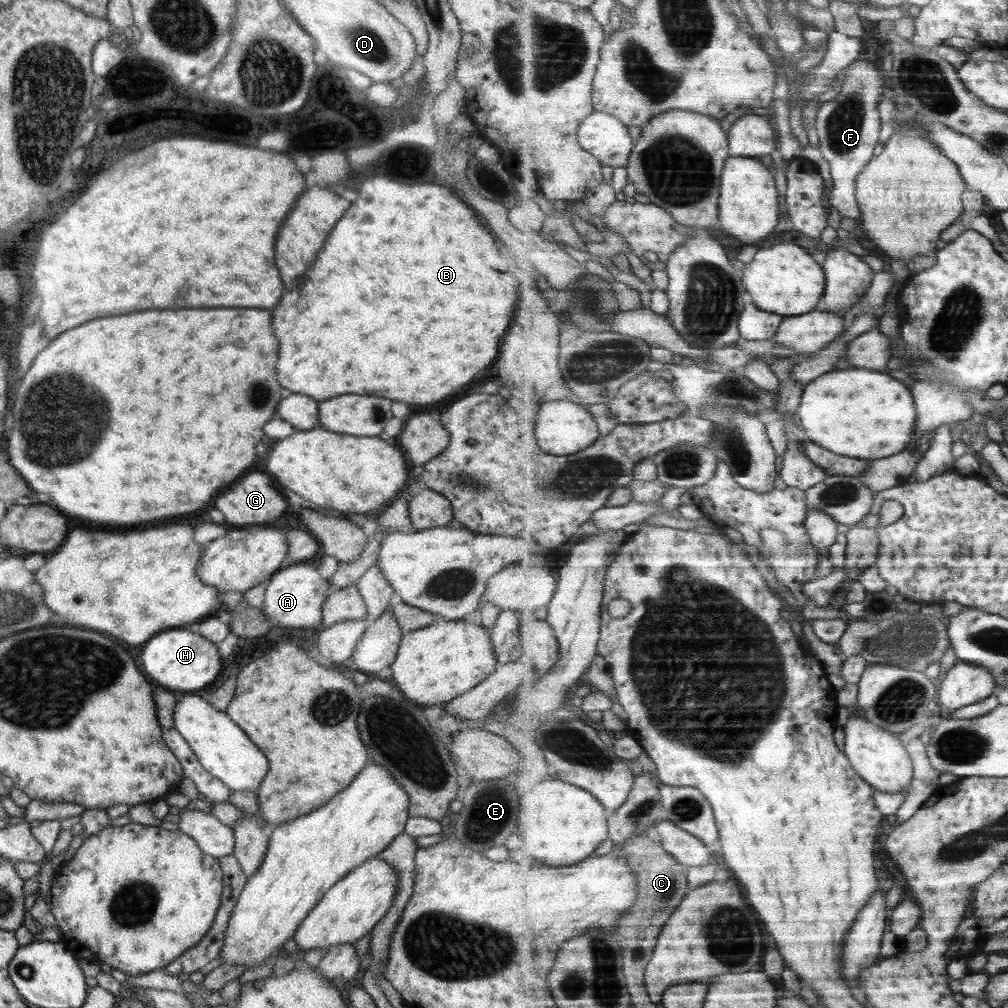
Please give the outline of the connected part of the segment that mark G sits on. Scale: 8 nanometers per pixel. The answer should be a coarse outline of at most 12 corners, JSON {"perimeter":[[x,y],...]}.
{"perimeter":[[250,472],[214,500],[232,524],[262,524],[284,510],[284,496]]}

